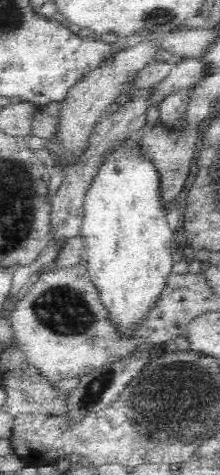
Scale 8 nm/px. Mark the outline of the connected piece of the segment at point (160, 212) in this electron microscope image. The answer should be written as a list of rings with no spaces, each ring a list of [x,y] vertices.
[[[132,138],[122,140],[106,152],[99,163],[83,197],[83,219],[79,235],[84,240],[85,254],[92,284],[102,296],[106,309],[122,331],[131,330],[154,300],[162,293],[166,279],[173,270],[172,237],[174,233],[166,219],[167,211],[162,202],[161,175],[142,145]]]

